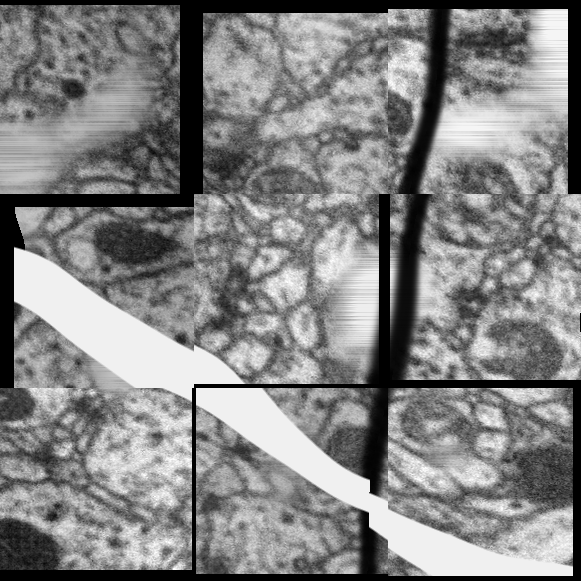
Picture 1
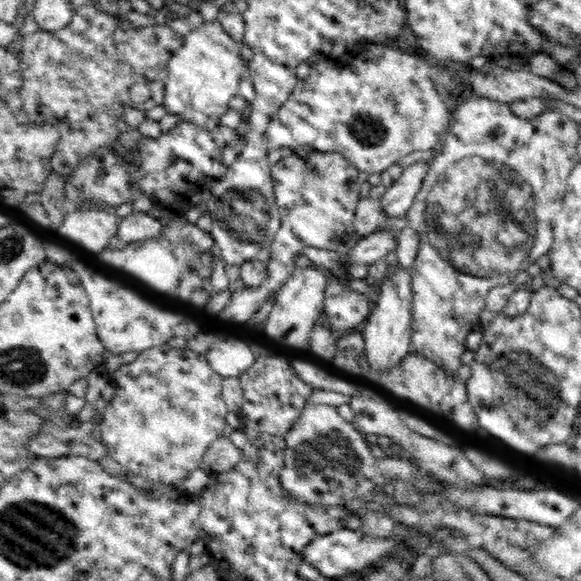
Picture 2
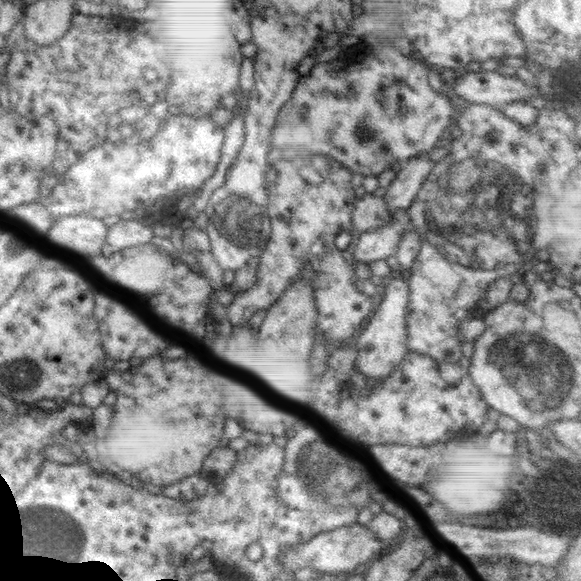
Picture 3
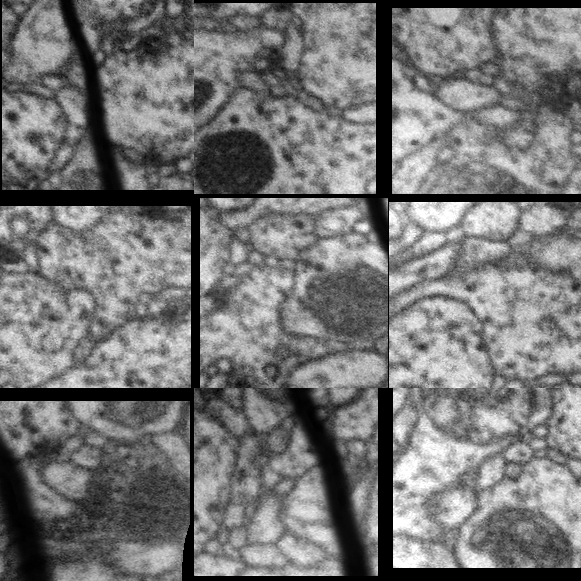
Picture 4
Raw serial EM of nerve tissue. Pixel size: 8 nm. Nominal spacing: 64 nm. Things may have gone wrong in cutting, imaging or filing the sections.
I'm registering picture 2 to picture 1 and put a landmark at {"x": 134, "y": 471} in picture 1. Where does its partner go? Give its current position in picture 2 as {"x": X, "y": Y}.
{"x": 144, "y": 443}

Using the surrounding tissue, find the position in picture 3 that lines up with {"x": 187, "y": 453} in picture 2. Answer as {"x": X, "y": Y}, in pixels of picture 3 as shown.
{"x": 187, "y": 460}

